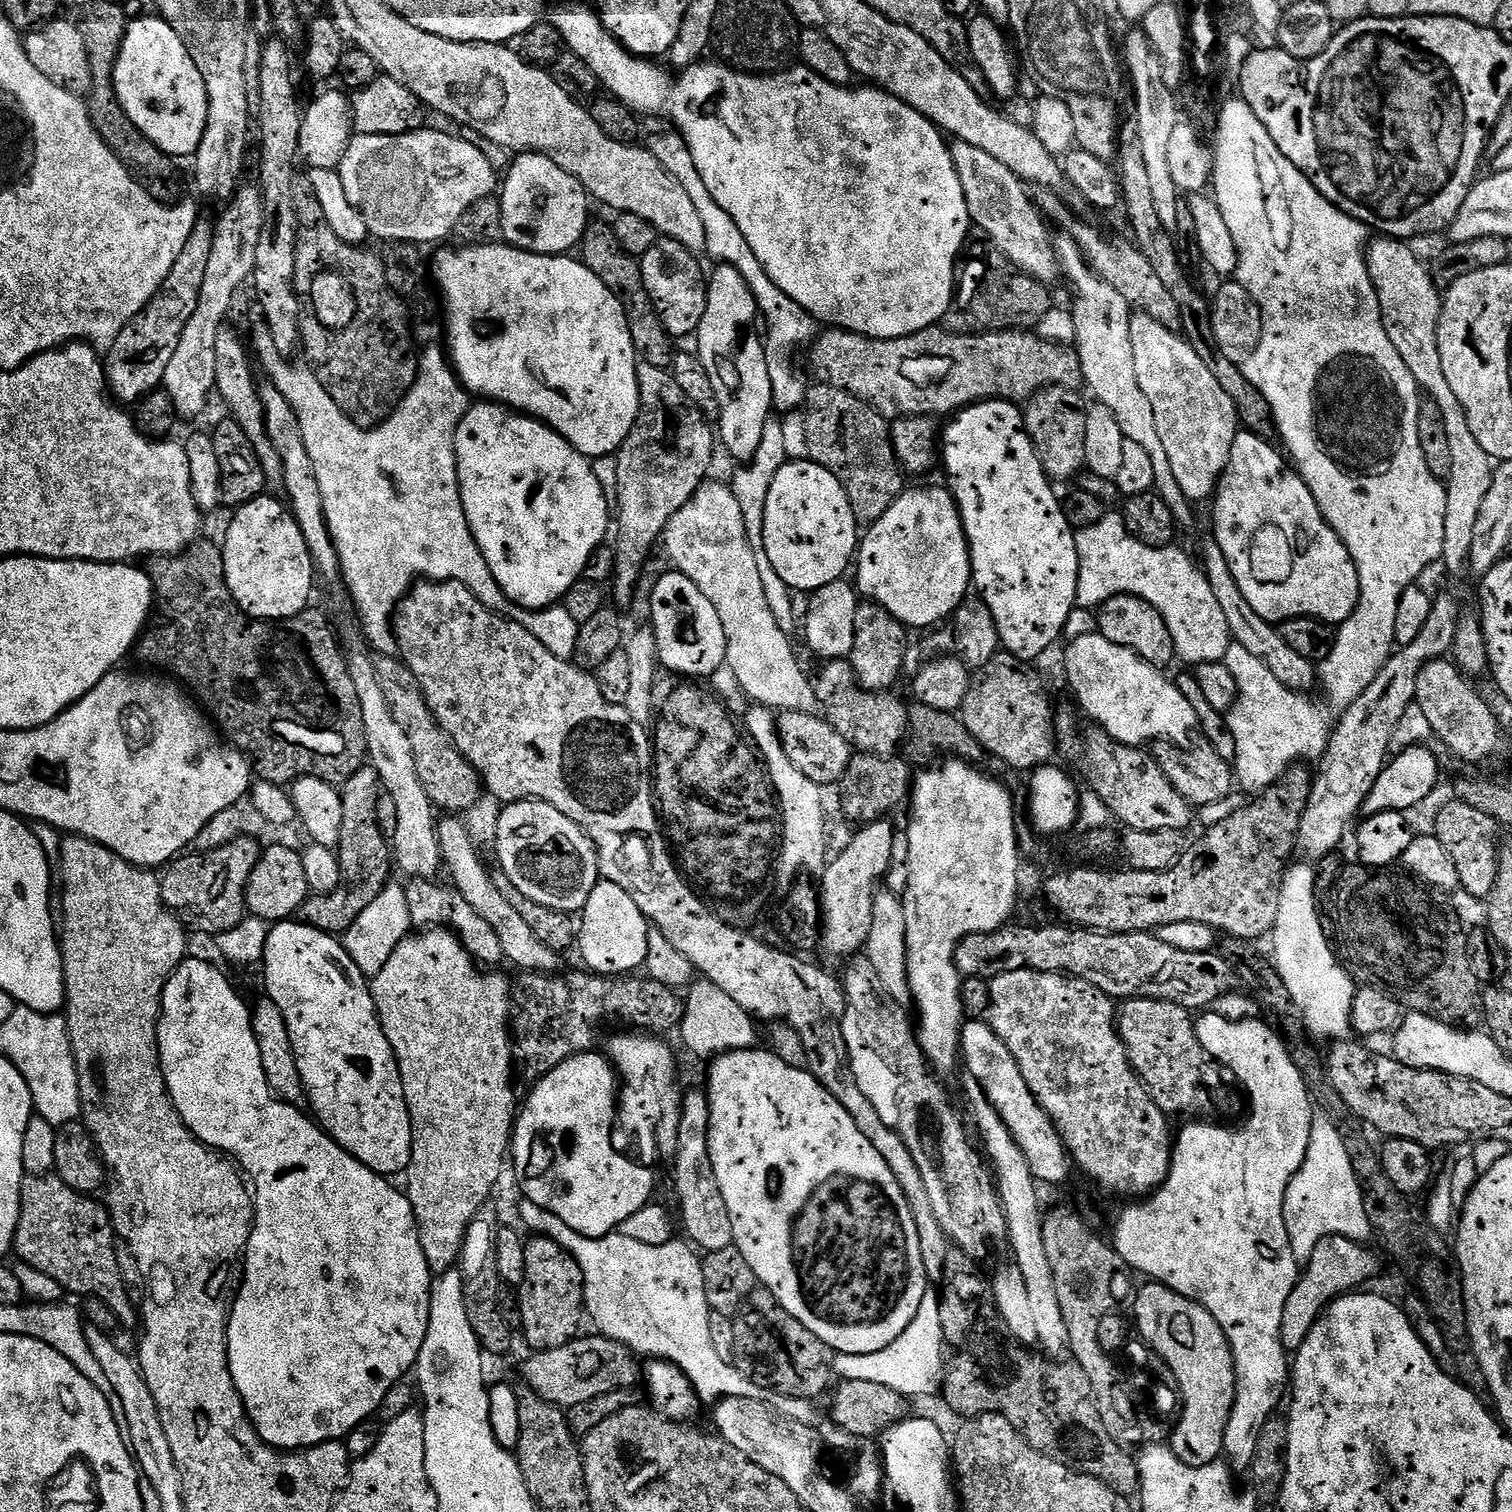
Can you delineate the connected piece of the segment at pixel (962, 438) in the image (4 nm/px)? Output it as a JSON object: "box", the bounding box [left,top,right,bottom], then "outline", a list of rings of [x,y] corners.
{"box":[942,400,1078,662],"outline":[[[981,400],[979,404],[969,404],[967,408],[961,408],[947,421],[948,424],[942,428],[942,468],[948,475],[946,481],[953,498],[956,500],[957,510],[962,518],[964,533],[968,535],[968,549],[972,559],[972,583],[979,599],[990,610],[994,618],[994,626],[1000,635],[1000,643],[1003,651],[1009,652],[1011,656],[1017,656],[1020,660],[1034,662],[1046,646],[1059,641],[1064,634],[1066,618],[1070,618],[1072,609],[1077,607],[1076,591],[1078,590],[1078,550],[1076,549],[1076,532],[1066,522],[1064,505],[1061,497],[1056,497],[1053,481],[1049,480],[1042,462],[1038,458],[1036,448],[1032,444],[1028,433],[1024,431],[1024,413],[1011,400]]]}

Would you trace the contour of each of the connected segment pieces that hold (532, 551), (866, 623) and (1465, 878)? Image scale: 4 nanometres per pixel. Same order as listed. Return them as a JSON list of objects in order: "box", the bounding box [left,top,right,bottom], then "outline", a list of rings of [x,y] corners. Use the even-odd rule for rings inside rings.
[{"box":[456,402,610,610],"outline":[[[476,402],[469,407],[456,431],[456,469],[462,506],[466,510],[466,522],[482,550],[482,558],[486,558],[486,566],[490,566],[490,574],[494,574],[494,582],[502,586],[506,598],[513,600],[520,608],[533,610],[559,605],[564,595],[583,577],[586,562],[590,562],[597,548],[605,543],[608,520],[610,524],[610,505],[606,502],[602,486],[598,486],[598,478],[594,478],[592,460],[583,456],[574,446],[570,446],[570,442],[566,442],[566,438],[559,436],[550,425],[535,420],[533,416],[525,416],[523,412],[508,408],[505,404]]]},{"box":[850,603,910,692],"outline":[[[857,603],[854,614],[854,646],[850,663],[856,682],[867,692],[886,692],[895,689],[896,679],[904,672],[904,659],[910,647],[909,629],[891,616],[881,604]]]},{"box":[1434,798,1502,901],"outline":[[[1455,798],[1449,800],[1449,804],[1442,805],[1436,813],[1434,812],[1436,822],[1434,835],[1438,838],[1438,842],[1442,842],[1442,846],[1446,846],[1446,854],[1454,858],[1462,892],[1483,901],[1491,896],[1494,882],[1498,878],[1502,829],[1494,818],[1482,814],[1479,810],[1474,810],[1474,806],[1466,806],[1466,802]]]}]

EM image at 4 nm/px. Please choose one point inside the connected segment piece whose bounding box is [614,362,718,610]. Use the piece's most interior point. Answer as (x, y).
(665, 460)

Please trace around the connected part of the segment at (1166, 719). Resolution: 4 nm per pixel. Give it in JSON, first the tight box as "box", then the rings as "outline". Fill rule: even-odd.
{"box":[1063,631,1197,748],"outline":[[[1099,631],[1067,645],[1063,671],[1076,695],[1075,703],[1086,716],[1088,711],[1087,719],[1099,724],[1119,744],[1138,748],[1167,738],[1180,746],[1192,731],[1197,731],[1194,706],[1186,702],[1180,687],[1171,679],[1167,680],[1161,669],[1134,654],[1134,650],[1110,642],[1110,638],[1100,635]]]}

